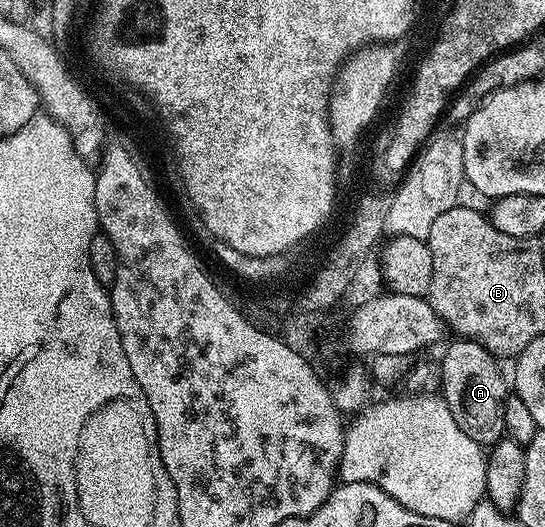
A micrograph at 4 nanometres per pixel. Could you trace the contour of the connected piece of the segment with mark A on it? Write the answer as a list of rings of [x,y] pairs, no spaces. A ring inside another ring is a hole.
[[[457,338],[454,341],[446,348],[441,358],[440,393],[455,422],[459,422],[459,430],[463,430],[463,434],[467,434],[467,438],[477,444],[492,446],[505,436],[503,406],[507,395],[506,377],[504,380],[493,354],[476,340]]]

